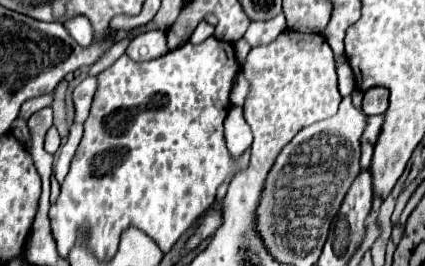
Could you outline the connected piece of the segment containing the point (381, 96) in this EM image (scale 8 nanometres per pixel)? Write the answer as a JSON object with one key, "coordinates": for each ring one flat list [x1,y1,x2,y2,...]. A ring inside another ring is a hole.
{"coordinates":[[371,87,365,91,363,113,365,115,381,115,389,107,389,91,385,87]]}

